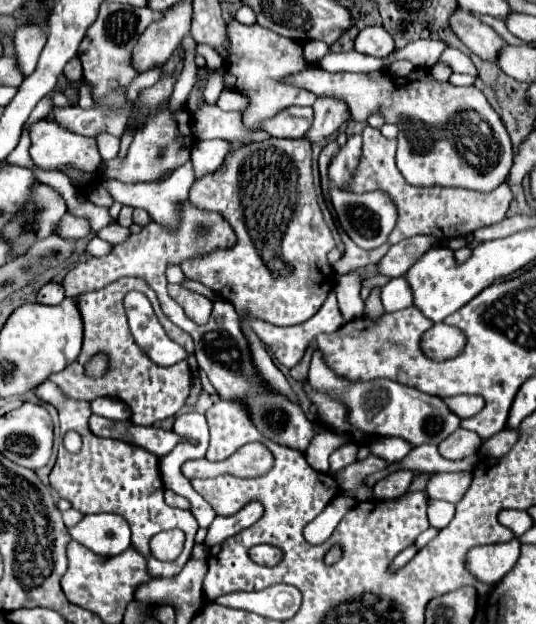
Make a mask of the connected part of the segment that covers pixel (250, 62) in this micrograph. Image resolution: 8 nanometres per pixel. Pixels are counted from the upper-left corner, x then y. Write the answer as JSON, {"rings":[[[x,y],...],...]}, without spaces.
{"rings":[[[236,20],[228,22],[228,38],[230,56],[226,60],[226,68],[230,74],[238,78],[238,92],[250,98],[250,106],[242,112],[246,128],[258,130],[260,120],[274,116],[278,110],[284,110],[288,106],[312,106],[316,102],[316,96],[312,92],[298,86],[286,86],[280,82],[286,73],[297,73],[311,66],[302,56],[302,48],[298,42],[278,36],[272,30],[266,30],[258,24],[244,26]]]}

